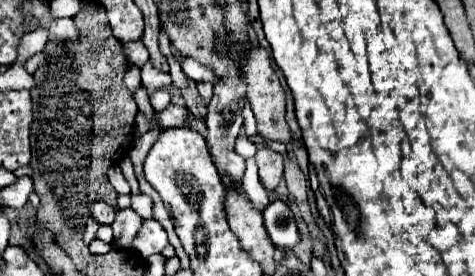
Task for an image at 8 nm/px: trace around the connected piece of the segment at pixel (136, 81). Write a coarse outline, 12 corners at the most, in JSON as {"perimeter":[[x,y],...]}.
{"perimeter":[[132,65],[124,83],[134,93],[140,87],[140,69]]}

